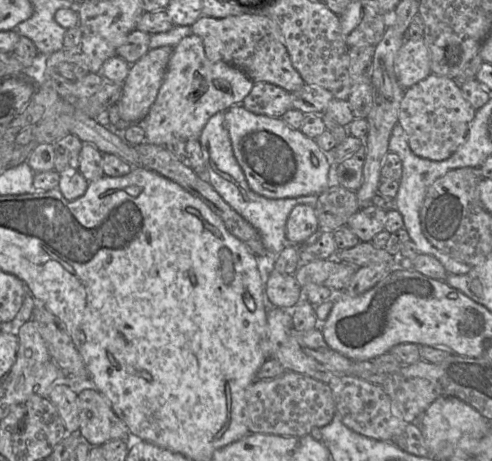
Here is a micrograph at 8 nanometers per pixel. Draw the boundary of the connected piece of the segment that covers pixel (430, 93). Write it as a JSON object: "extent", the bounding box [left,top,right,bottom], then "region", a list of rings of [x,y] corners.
{"extent":[398,73,476,161],"region":[[[431,73],[405,90],[398,113],[398,124],[407,134],[410,149],[415,155],[443,161],[464,143],[475,114],[476,110],[463,97],[461,84],[454,79]]]}

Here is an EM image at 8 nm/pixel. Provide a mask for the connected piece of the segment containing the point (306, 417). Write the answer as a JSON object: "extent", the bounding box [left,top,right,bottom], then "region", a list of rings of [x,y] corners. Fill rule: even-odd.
{"extent":[245,371,336,436],"region":[[[286,371],[273,379],[256,379],[246,390],[245,423],[250,433],[273,434],[281,436],[304,436],[313,428],[328,425],[336,413],[330,386],[307,375]]]}

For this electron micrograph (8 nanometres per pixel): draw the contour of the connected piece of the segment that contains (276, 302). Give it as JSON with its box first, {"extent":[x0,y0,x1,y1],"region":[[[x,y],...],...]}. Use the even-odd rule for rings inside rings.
{"extent":[265,271,302,308],"region":[[[273,271],[265,289],[270,303],[278,308],[293,308],[301,299],[302,287],[294,275]]]}

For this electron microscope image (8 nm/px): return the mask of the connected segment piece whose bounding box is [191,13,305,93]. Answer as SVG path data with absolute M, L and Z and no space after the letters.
M243 13L226 18L200 16L191 26L199 36L206 57L212 62L225 62L242 70L254 83L267 82L292 93L305 83L293 67L276 22L264 15Z

